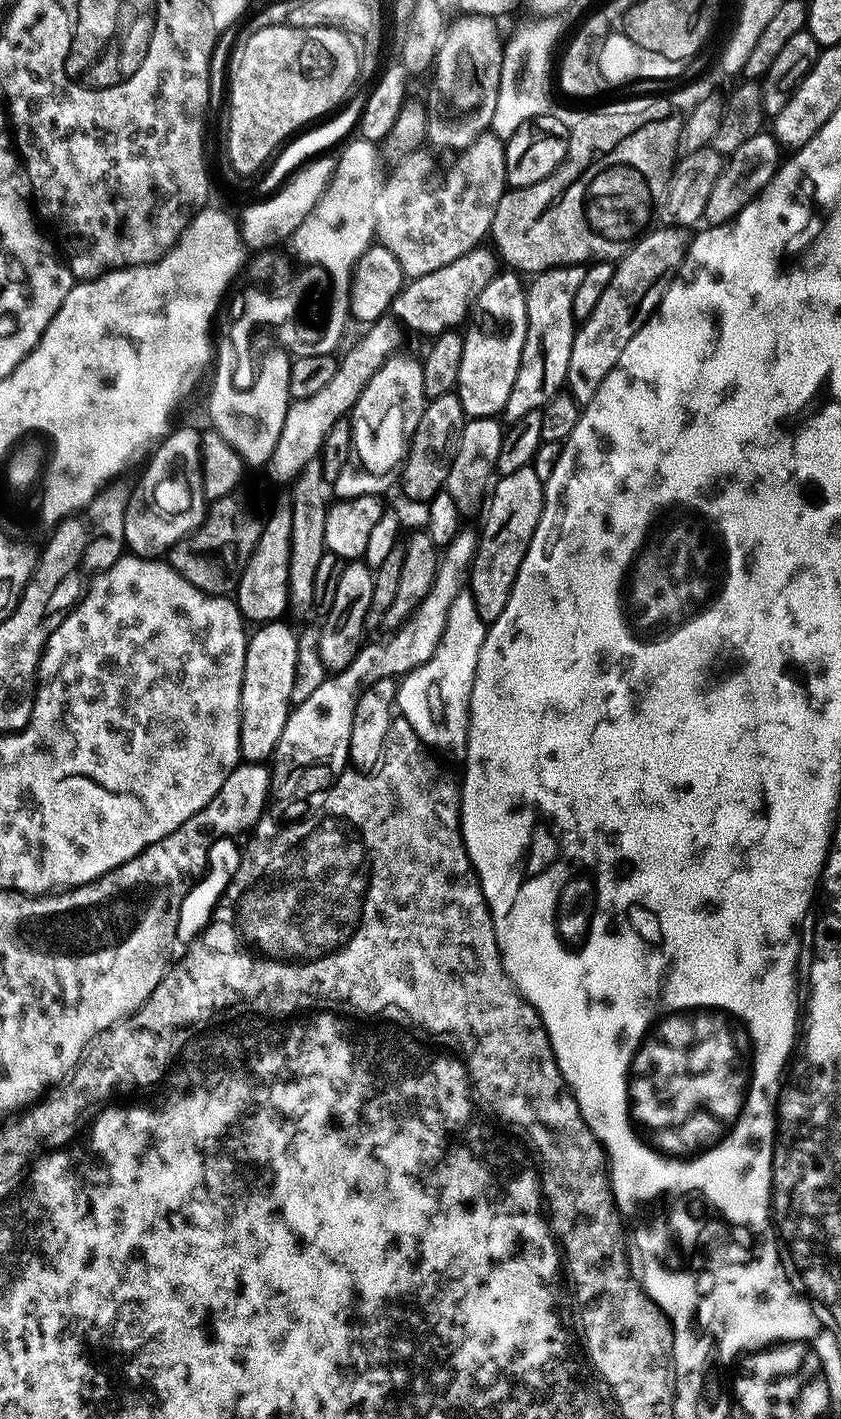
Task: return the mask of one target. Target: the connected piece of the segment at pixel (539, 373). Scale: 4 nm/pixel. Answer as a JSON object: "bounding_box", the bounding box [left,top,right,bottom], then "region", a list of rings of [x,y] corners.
{"bounding_box":[503,264,585,421],"region":[[[567,264],[561,268],[551,268],[545,272],[537,272],[531,277],[526,291],[528,301],[526,310],[528,311],[528,329],[526,330],[526,342],[522,346],[522,358],[520,359],[520,369],[518,378],[514,378],[514,390],[510,390],[510,398],[506,398],[506,406],[503,415],[509,416],[509,421],[521,420],[526,414],[539,412],[544,405],[549,404],[555,396],[561,395],[564,379],[569,379],[570,373],[570,350],[576,337],[578,321],[573,316],[574,293],[578,291],[578,286],[584,277],[585,265]]]}

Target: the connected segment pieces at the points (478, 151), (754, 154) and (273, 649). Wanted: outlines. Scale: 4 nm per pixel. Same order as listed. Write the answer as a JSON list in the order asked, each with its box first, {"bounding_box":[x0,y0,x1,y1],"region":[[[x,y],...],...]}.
[{"bounding_box":[376,134,508,278],"region":[[[493,134],[479,136],[477,140],[457,155],[452,169],[444,176],[444,181],[437,188],[428,185],[428,171],[432,168],[432,160],[417,150],[399,157],[396,169],[387,173],[380,187],[378,206],[376,207],[376,237],[390,254],[398,258],[405,277],[415,278],[422,274],[434,274],[434,270],[442,270],[442,266],[450,266],[454,258],[462,258],[470,250],[481,247],[492,231],[494,210],[498,210],[498,202],[503,198],[508,179],[506,178],[505,143]]]},{"bounding_box":[704,130,782,225],"region":[[[762,130],[754,138],[742,142],[738,150],[731,152],[724,168],[718,174],[718,182],[714,182],[714,190],[710,190],[704,220],[709,225],[729,224],[754,197],[760,195],[761,190],[774,178],[774,174],[782,163],[780,150],[782,151],[781,141],[771,131]]]},{"bounding_box":[240,622,298,762],"region":[[[285,622],[261,624],[248,637],[240,703],[240,755],[248,762],[264,762],[273,755],[293,707],[294,666],[298,662],[297,633]]]}]

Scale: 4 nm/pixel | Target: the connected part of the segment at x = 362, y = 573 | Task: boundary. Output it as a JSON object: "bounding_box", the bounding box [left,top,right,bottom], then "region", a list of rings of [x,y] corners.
{"bounding_box":[320,558,374,673],"region":[[[357,558],[351,562],[345,563],[344,569],[342,570],[342,578],[338,581],[338,590],[334,594],[334,606],[330,606],[330,610],[326,613],[323,613],[322,620],[324,620],[324,624],[322,623],[320,628],[320,653],[322,654],[322,660],[324,665],[328,667],[329,673],[338,673],[342,671],[344,668],[350,666],[352,660],[361,650],[362,645],[365,643],[364,639],[364,628],[366,629],[366,625],[368,624],[368,611],[370,610],[370,598],[374,598],[374,578],[372,577],[373,569],[369,568],[367,564],[364,563],[363,559]]]}

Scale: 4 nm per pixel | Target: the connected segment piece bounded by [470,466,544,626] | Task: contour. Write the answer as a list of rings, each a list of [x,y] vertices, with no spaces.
[[[531,466],[514,470],[514,474],[500,476],[495,481],[486,504],[488,513],[484,516],[484,525],[478,528],[476,557],[472,559],[470,573],[474,606],[478,606],[478,618],[482,618],[485,626],[493,624],[498,614],[506,610],[506,602],[510,602],[514,578],[518,578],[522,558],[526,558],[526,550],[530,550],[530,542],[534,538],[534,530],[538,530],[543,509],[544,481],[538,478]]]

